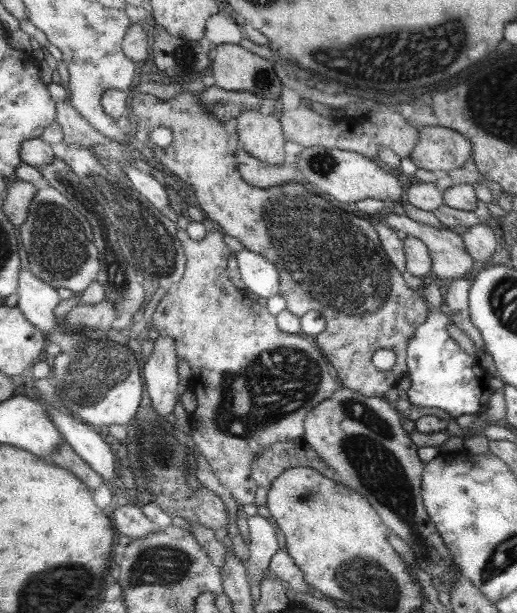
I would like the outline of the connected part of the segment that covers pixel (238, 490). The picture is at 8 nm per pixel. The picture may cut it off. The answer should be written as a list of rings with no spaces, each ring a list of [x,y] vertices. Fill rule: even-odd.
[[[179,228],[177,237],[183,246],[186,270],[180,282],[166,288],[167,294],[153,312],[153,326],[160,336],[169,336],[175,340],[176,354],[192,368],[189,389],[195,394],[198,405],[189,416],[189,422],[195,446],[235,502],[240,506],[254,504],[258,487],[252,477],[251,465],[257,453],[275,442],[303,438],[304,420],[308,413],[333,396],[344,384],[333,376],[335,370],[331,368],[331,363],[327,362],[328,359],[313,342],[309,344],[304,335],[297,336],[282,331],[279,323],[275,322],[275,316],[261,316],[263,308],[243,296],[243,292],[231,284],[227,274],[227,258],[231,252],[219,232],[209,231],[206,238],[198,242]],[[261,360],[273,360],[273,366],[259,366],[257,362]]]

